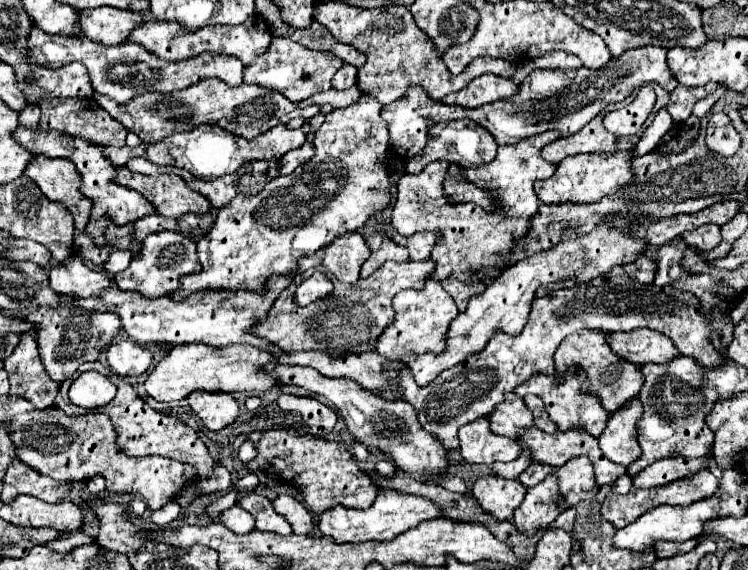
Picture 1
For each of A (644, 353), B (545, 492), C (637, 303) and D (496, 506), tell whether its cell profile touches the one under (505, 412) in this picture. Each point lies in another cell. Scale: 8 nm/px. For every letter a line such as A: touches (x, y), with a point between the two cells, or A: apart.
A: apart
B: apart
C: touches (500, 402)
D: apart

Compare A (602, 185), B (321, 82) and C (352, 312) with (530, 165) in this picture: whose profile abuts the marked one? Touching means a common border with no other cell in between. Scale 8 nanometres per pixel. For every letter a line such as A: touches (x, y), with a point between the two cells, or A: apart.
A: touches (542, 180)
B: apart
C: touches (434, 265)

